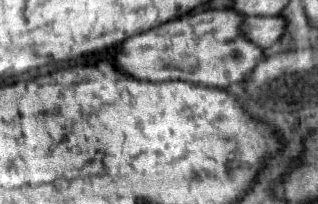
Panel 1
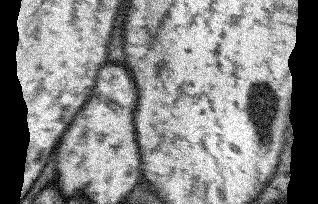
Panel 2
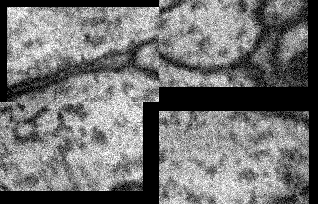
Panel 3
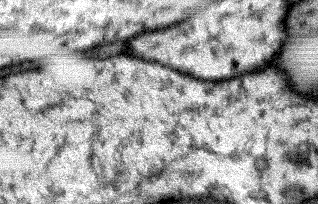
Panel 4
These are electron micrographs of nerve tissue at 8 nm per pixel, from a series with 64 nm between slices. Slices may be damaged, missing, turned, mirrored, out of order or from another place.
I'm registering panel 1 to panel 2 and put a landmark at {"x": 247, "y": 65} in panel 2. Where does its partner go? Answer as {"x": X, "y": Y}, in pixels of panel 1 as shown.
{"x": 115, "y": 187}

